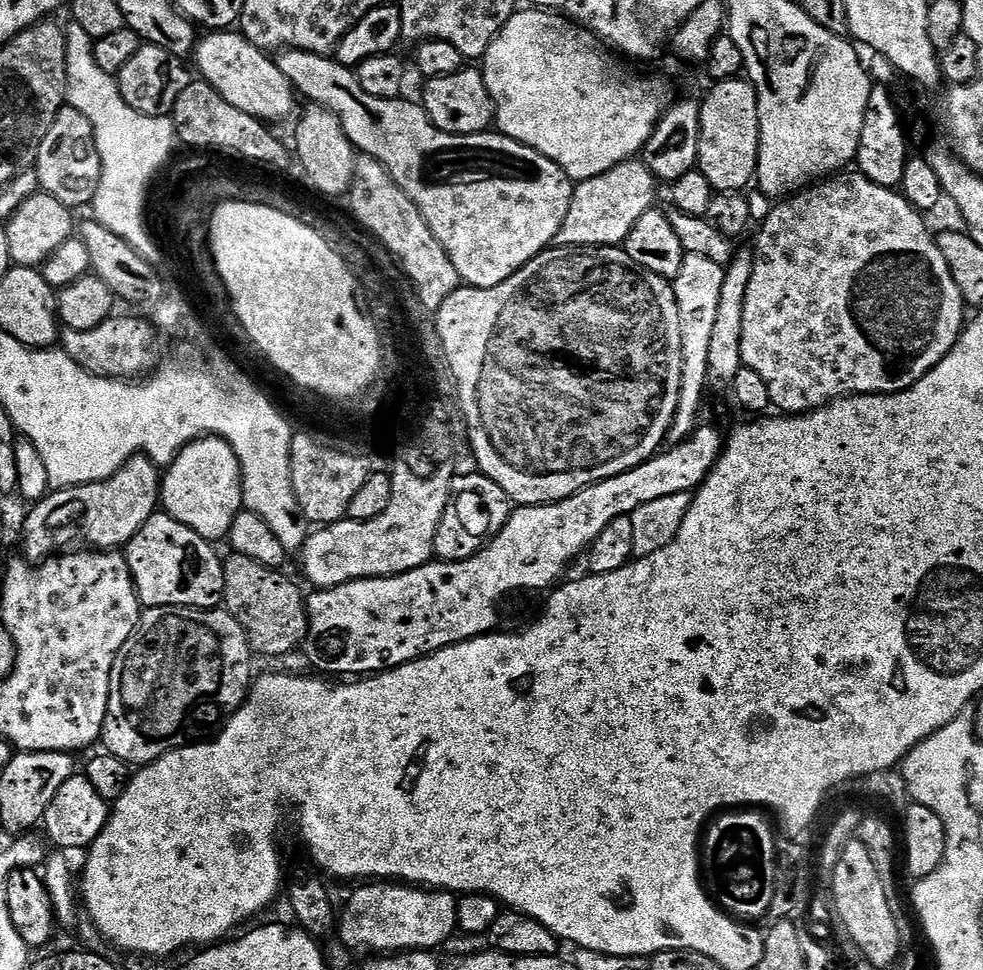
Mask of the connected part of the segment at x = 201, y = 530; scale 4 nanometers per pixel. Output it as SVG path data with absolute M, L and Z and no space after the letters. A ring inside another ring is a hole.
M202 436L184 445L184 449L167 465L162 476L160 499L163 511L182 526L190 526L209 542L223 541L234 518L244 508L244 480L234 450L221 436Z

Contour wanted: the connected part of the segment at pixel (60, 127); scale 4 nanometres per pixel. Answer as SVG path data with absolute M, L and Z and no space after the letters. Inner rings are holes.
M71 110L59 112L56 124L50 126L40 151L36 153L34 171L40 178L40 188L69 208L79 210L83 204L88 206L93 203L99 190L101 164L95 132L82 114Z

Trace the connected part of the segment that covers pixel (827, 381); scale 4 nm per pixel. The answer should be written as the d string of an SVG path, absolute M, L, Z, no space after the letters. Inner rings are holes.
M848 174L833 175L781 199L758 228L760 233L756 236L750 286L746 286L746 306L742 306L740 363L757 372L766 382L772 408L784 414L812 412L842 396L861 396L870 392L905 392L910 386L917 384L931 368L938 366L942 358L946 358L966 327L964 295L954 282L954 274L950 274L950 266L936 244L936 236L928 233L928 228L924 225L925 217L912 208L899 191L878 186L859 174L844 175Z

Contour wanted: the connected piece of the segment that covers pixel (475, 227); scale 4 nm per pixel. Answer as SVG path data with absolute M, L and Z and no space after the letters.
M284 50L275 61L278 70L286 74L293 89L305 101L328 108L337 116L357 153L372 156L387 168L393 182L412 199L414 206L418 206L434 238L438 238L440 245L448 251L454 270L458 270L467 287L493 288L513 279L545 251L543 248L548 243L551 245L555 241L570 210L574 182L550 158L538 154L538 150L509 136L501 136L496 130L473 136L446 134L435 128L419 103L411 104L407 98L383 100L366 94L366 90L358 86L355 71L342 66L335 58Z

